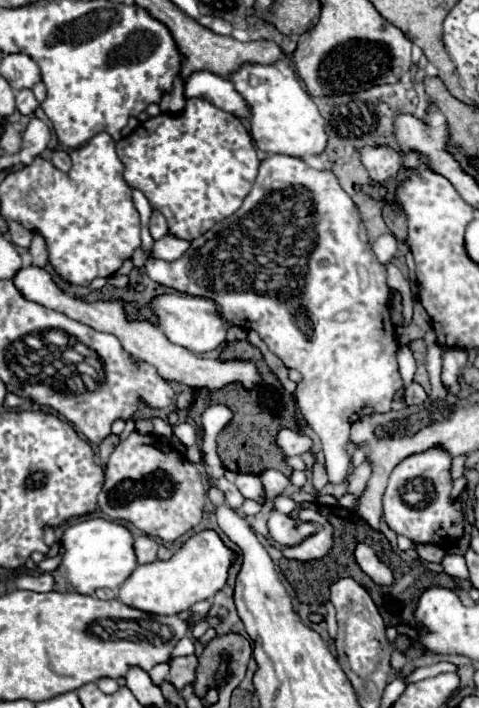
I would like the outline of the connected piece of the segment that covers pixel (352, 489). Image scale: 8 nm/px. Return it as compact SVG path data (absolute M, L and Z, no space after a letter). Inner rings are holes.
M365 461L363 465L355 467L349 477L347 477L347 493L353 495L353 497L359 497L363 493L363 487L365 487L365 481L369 479L369 463Z

